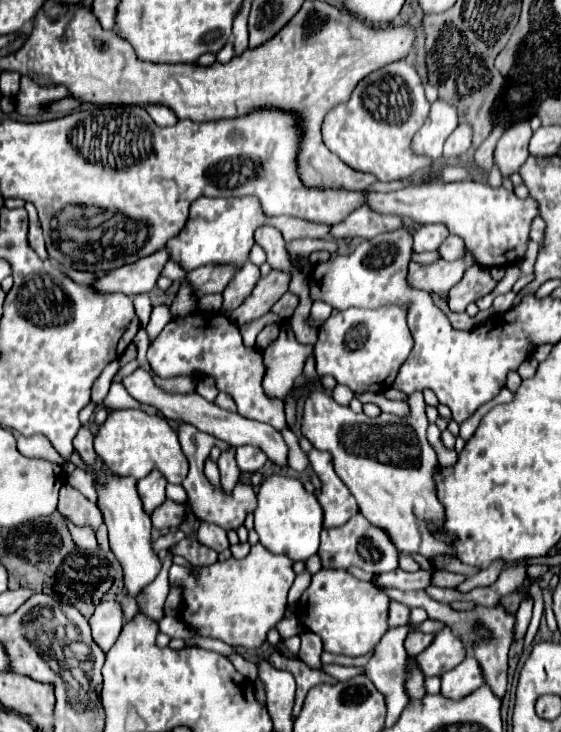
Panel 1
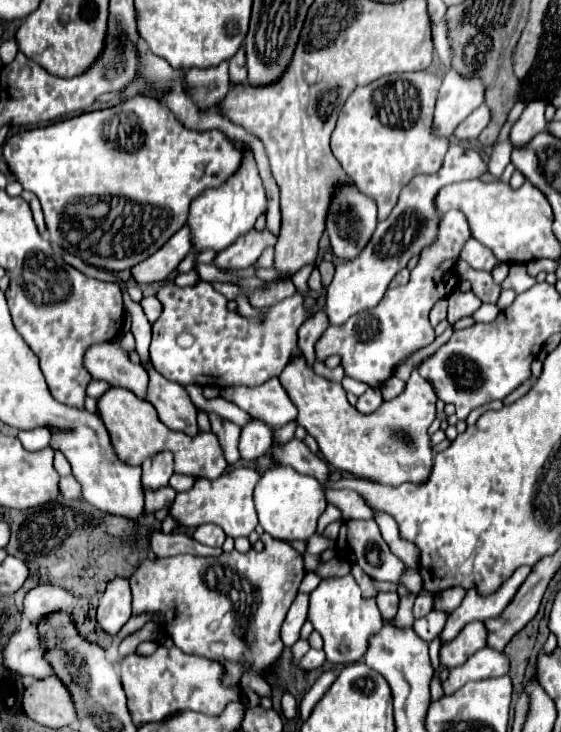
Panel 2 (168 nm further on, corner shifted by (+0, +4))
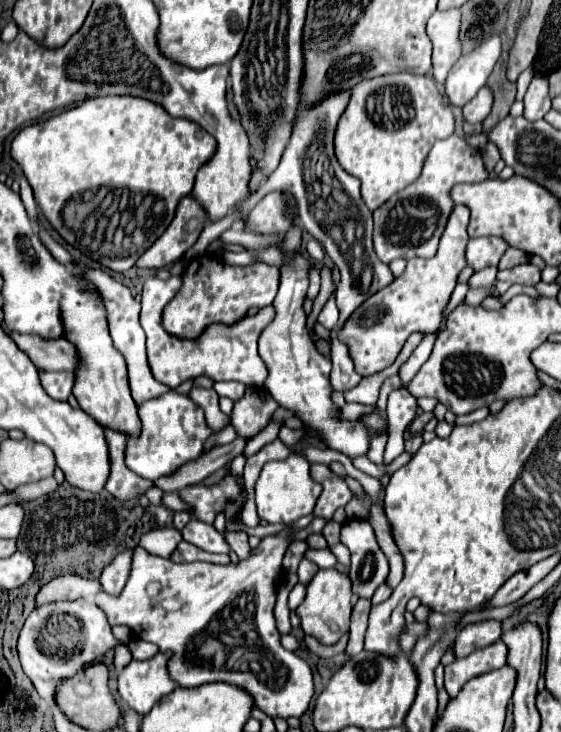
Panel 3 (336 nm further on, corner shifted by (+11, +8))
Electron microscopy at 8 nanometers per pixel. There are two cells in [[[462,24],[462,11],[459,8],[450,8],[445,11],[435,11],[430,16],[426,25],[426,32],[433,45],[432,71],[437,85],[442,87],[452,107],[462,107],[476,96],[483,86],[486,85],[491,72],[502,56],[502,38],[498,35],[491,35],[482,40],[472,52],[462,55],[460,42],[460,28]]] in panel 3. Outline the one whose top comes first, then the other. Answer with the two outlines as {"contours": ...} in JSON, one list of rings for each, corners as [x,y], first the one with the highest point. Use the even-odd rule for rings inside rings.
{"contours":[[[[461,7],[437,10],[427,21],[426,32],[433,45],[431,75],[440,87],[444,86],[451,68],[462,55],[461,24]]],[[[491,35],[472,52],[461,55],[442,87],[452,107],[462,107],[486,85],[491,72],[502,56],[502,38]]]]}

